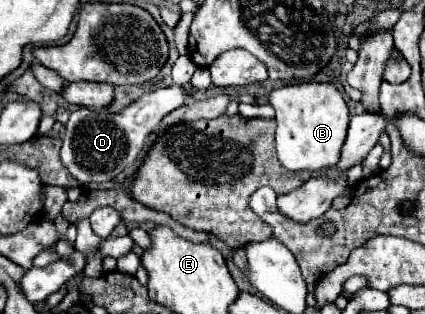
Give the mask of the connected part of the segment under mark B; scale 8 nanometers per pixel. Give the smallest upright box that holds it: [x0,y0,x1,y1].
[269,83,349,173]

